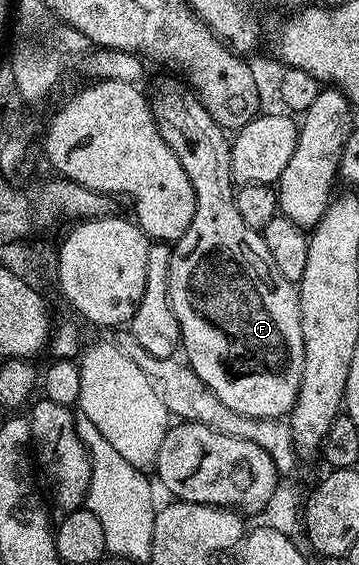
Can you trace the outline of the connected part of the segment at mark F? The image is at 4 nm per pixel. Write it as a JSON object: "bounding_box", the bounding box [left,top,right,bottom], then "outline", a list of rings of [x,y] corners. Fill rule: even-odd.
{"bounding_box":[152,80,304,419],"outline":[[[164,80],[162,91],[167,96],[160,91],[156,92],[154,97],[152,95],[152,106],[164,141],[168,141],[168,145],[176,153],[180,165],[184,165],[184,173],[188,173],[188,181],[192,181],[192,189],[196,193],[196,213],[192,213],[192,225],[188,225],[184,237],[180,237],[177,243],[173,244],[170,253],[170,304],[176,321],[180,325],[182,334],[180,347],[183,352],[186,350],[185,362],[189,363],[196,373],[196,377],[200,377],[200,381],[204,381],[204,385],[208,385],[208,389],[212,389],[212,393],[216,393],[216,397],[220,397],[220,401],[224,401],[224,405],[228,405],[228,409],[236,409],[236,413],[244,413],[248,417],[257,419],[281,419],[289,416],[293,411],[296,397],[300,393],[300,381],[304,377],[304,329],[300,317],[298,288],[288,281],[288,277],[284,277],[284,273],[280,273],[280,269],[276,269],[276,261],[272,261],[272,253],[268,250],[268,245],[264,245],[262,232],[252,229],[252,225],[247,225],[244,217],[240,217],[240,209],[236,209],[234,200],[236,184],[230,169],[230,143],[227,132],[206,112],[203,103],[178,99],[174,94],[177,87],[174,80]]]}

